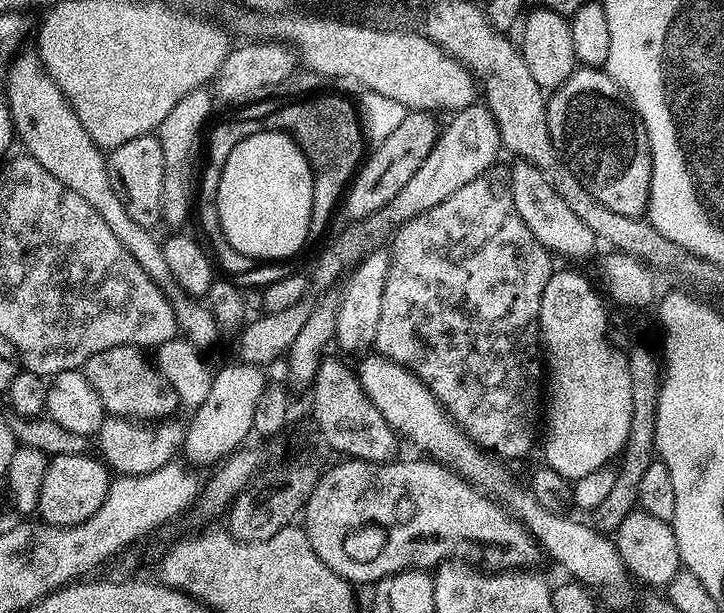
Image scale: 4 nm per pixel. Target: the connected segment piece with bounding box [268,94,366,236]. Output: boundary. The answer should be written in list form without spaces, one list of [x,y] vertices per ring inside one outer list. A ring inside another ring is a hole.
[[[324,95],[285,103],[284,106],[288,112],[283,112],[280,107],[280,116],[272,115],[272,120],[268,120],[268,124],[292,124],[289,137],[295,142],[297,148],[302,150],[306,163],[314,169],[314,199],[310,232],[311,235],[316,236],[323,234],[332,211],[335,208],[337,211],[366,152],[366,141],[363,132],[360,131],[360,117],[353,101],[351,104],[340,96]]]

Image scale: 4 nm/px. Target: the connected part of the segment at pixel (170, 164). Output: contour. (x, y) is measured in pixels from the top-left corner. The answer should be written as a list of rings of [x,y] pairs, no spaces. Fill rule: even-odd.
[[[207,87],[203,88],[195,88],[194,90],[190,90],[190,94],[186,94],[181,98],[180,101],[178,101],[178,106],[174,106],[174,110],[170,110],[170,114],[166,114],[166,118],[164,121],[160,123],[160,127],[158,129],[158,135],[160,137],[160,145],[162,146],[162,214],[160,215],[161,221],[166,225],[167,223],[169,224],[170,227],[169,229],[176,230],[179,229],[181,226],[179,224],[184,224],[188,220],[188,211],[191,210],[193,211],[194,208],[194,172],[192,176],[192,167],[195,166],[196,164],[196,159],[199,158],[201,159],[202,156],[202,137],[205,135],[206,132],[206,127],[204,128],[204,123],[207,122],[208,120],[208,115],[211,114],[212,112],[212,104],[214,105],[214,96],[211,91]]]

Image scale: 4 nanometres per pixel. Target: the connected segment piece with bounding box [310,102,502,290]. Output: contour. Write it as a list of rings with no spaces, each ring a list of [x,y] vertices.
[[[477,102],[461,108],[451,117],[448,125],[439,129],[439,136],[433,149],[422,166],[415,171],[406,186],[394,195],[386,205],[376,213],[370,214],[364,220],[353,220],[324,248],[324,253],[316,260],[316,269],[310,272],[310,280],[320,290],[328,290],[340,275],[343,277],[353,269],[364,257],[377,251],[380,244],[389,239],[397,228],[401,228],[407,220],[421,216],[426,210],[438,206],[438,202],[446,202],[454,190],[462,190],[466,182],[474,182],[474,178],[485,175],[488,168],[496,160],[496,155],[502,152],[498,126],[494,122],[494,114],[490,114],[488,105]]]

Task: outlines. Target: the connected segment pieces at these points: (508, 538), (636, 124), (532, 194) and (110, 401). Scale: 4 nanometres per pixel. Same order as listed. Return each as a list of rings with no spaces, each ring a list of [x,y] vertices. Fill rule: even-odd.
[[[344,458],[339,461],[341,464],[334,465],[329,472],[325,471],[321,475],[320,481],[317,482],[310,494],[308,503],[304,506],[302,527],[304,533],[308,535],[308,545],[314,550],[314,554],[318,554],[318,558],[322,558],[322,562],[326,562],[326,566],[330,566],[330,570],[334,570],[334,574],[338,574],[343,580],[347,580],[356,586],[359,586],[359,584],[372,586],[375,585],[376,581],[392,576],[396,572],[432,570],[453,558],[460,562],[467,562],[472,566],[479,566],[484,570],[528,570],[536,566],[532,564],[538,563],[540,556],[542,560],[540,545],[529,534],[527,528],[503,504],[499,504],[491,496],[475,488],[467,480],[463,480],[456,472],[445,468],[443,464],[437,464],[435,460],[427,458],[416,459],[420,460],[397,458],[387,464],[369,464],[366,460]]]
[[[580,66],[570,74],[570,78],[566,78],[566,82],[562,82],[560,88],[547,97],[547,101],[550,138],[574,178],[578,178],[578,182],[582,182],[582,186],[586,186],[586,190],[590,190],[590,194],[594,194],[594,198],[602,202],[602,206],[610,206],[610,210],[617,214],[643,217],[648,210],[652,177],[648,131],[618,82],[614,82],[614,78],[610,78],[607,71]]]
[[[521,159],[514,163],[516,164],[510,172],[510,178],[508,177],[508,185],[514,198],[515,209],[521,214],[530,232],[553,255],[560,254],[574,258],[590,255],[598,242],[593,231],[575,217],[570,206],[567,206],[566,202],[555,193],[546,176],[536,166]]]
[[[114,346],[110,350],[102,350],[102,354],[94,354],[83,366],[84,377],[94,386],[98,398],[102,398],[102,406],[109,416],[124,416],[137,422],[159,422],[177,415],[180,408],[178,394],[174,394],[174,386],[162,378],[162,374],[138,348]]]

